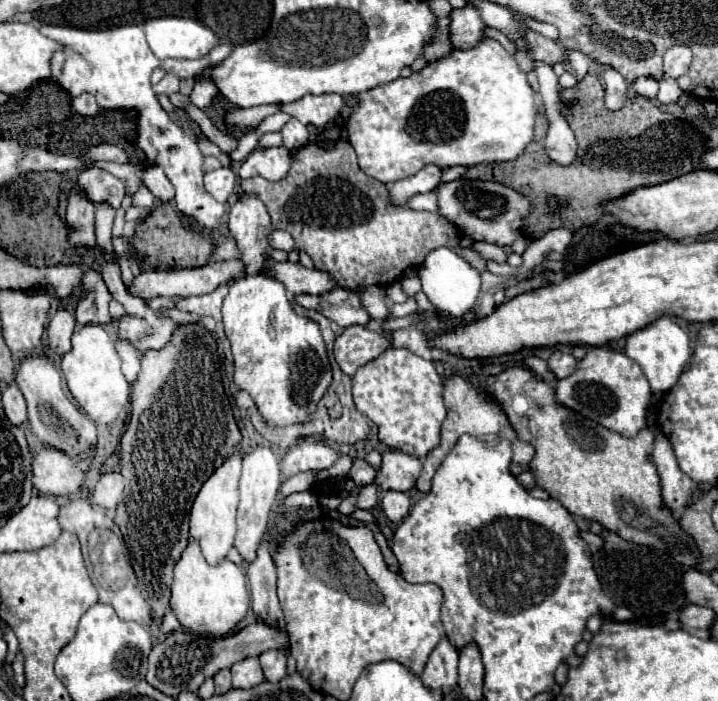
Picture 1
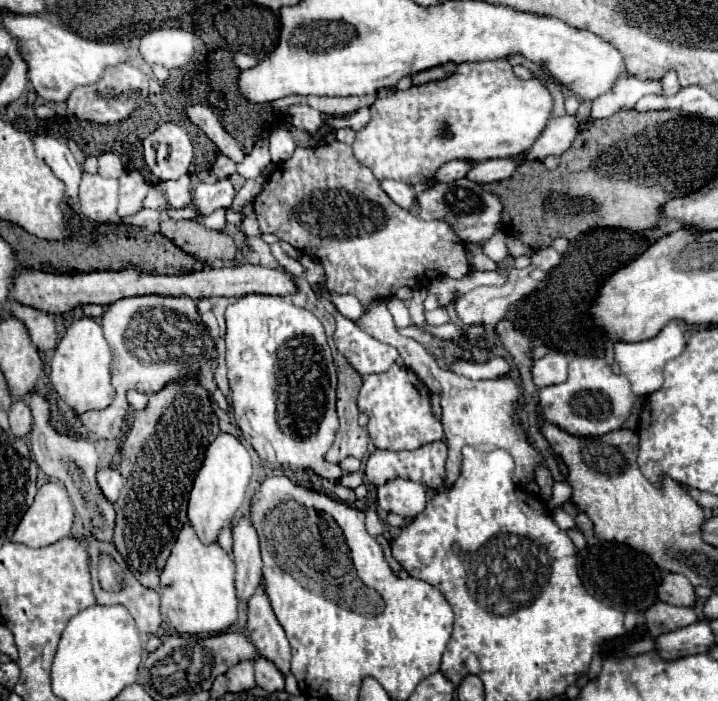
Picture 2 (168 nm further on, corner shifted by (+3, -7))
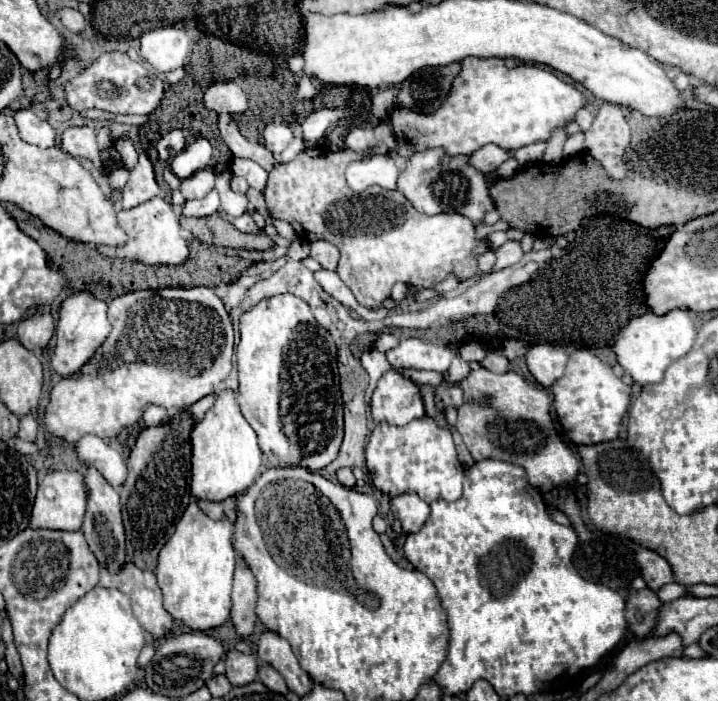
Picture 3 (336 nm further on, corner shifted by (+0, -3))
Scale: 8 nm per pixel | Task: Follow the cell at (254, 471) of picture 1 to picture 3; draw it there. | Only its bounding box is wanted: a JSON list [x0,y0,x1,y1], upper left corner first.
[232,560,256,638]

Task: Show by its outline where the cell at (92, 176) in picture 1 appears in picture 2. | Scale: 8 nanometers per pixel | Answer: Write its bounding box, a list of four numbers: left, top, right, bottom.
[117,172,149,218]

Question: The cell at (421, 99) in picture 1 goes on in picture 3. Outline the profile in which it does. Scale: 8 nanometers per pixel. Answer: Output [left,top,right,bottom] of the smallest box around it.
[376,58,586,158]

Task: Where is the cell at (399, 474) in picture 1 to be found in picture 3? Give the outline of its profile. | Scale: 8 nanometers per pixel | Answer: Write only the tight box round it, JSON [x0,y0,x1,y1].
[390,494,430,534]

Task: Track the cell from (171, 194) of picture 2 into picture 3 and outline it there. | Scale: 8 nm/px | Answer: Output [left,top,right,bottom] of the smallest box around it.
[180,168,214,200]

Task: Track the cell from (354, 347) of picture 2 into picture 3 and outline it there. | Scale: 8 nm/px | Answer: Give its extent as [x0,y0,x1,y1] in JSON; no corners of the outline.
[386,338,454,372]

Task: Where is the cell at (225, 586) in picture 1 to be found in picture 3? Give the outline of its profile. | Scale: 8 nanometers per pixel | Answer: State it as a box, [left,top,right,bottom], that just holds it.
[156,502,236,630]

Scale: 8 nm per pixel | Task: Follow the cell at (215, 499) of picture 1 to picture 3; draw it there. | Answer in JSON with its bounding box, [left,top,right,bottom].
[190,388,262,502]

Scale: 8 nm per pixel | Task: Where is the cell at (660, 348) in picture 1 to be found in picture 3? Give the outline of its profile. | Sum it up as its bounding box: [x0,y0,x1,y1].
[614,310,696,384]

